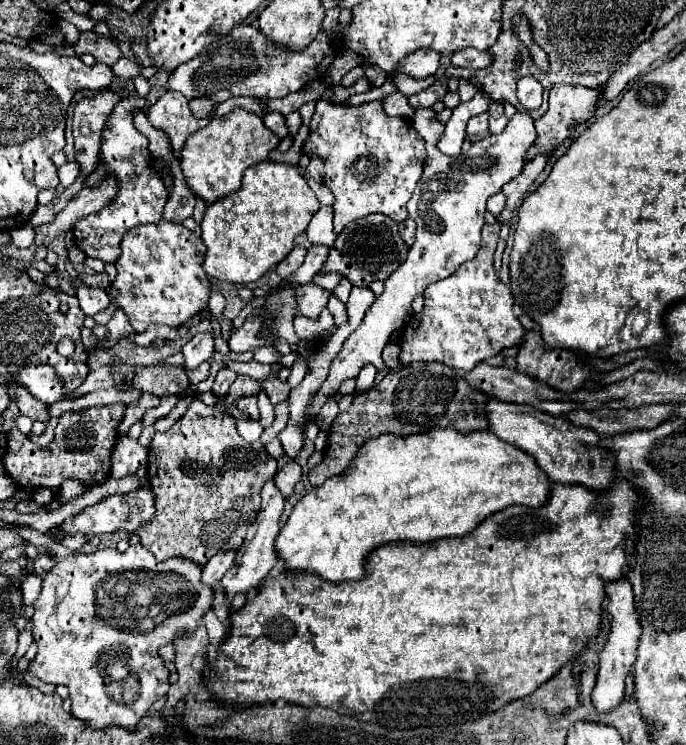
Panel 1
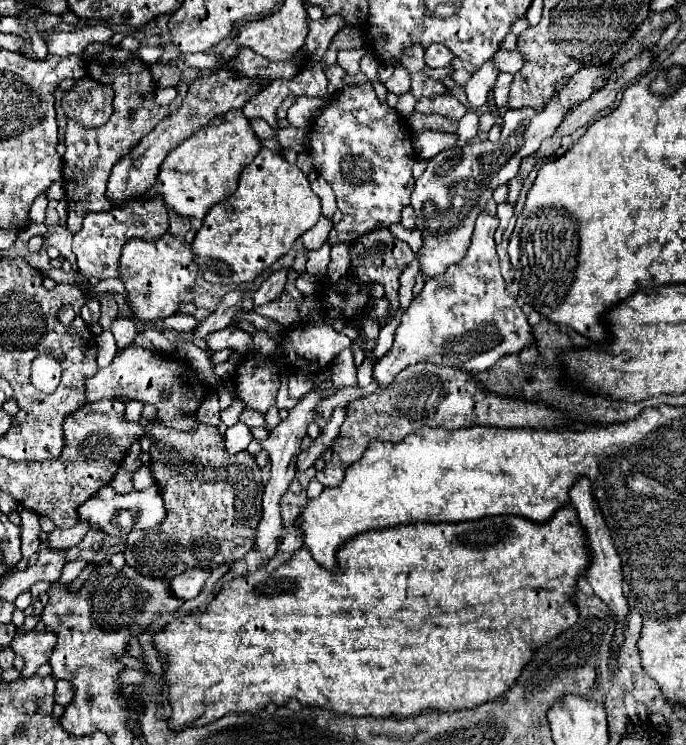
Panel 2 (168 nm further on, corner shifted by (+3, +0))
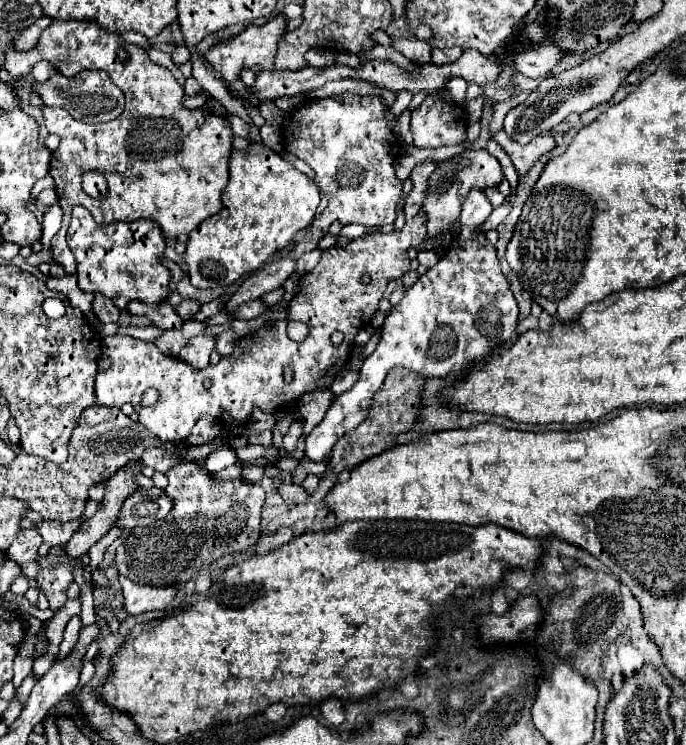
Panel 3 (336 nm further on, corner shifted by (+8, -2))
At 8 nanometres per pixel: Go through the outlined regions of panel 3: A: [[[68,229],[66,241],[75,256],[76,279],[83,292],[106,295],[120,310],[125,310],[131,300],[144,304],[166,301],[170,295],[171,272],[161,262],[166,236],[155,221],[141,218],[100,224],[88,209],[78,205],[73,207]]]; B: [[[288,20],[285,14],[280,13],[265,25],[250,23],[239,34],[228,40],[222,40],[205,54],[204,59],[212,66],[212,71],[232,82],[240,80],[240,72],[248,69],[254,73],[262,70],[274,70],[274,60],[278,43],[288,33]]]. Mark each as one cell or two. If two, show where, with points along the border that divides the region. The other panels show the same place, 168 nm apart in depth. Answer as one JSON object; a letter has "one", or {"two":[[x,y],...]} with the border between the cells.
{"A":"one","B":"one"}

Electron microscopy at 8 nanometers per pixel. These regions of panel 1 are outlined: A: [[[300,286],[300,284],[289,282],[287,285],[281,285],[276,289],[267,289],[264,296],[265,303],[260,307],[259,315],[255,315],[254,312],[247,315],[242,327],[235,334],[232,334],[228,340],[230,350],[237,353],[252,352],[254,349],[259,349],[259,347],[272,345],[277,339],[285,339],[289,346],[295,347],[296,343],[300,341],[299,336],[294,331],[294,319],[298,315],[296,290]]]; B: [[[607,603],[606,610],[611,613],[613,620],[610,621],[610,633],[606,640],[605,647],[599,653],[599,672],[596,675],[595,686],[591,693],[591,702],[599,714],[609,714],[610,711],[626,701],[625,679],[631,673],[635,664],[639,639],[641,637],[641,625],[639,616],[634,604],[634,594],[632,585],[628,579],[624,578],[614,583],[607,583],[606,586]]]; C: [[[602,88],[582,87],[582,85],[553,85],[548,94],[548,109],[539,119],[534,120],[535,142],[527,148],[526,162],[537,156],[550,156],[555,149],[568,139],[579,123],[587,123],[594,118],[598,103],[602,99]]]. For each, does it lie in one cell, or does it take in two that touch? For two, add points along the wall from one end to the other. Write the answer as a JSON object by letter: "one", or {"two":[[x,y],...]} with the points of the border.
{"A":"one","B":"one","C":"one"}

